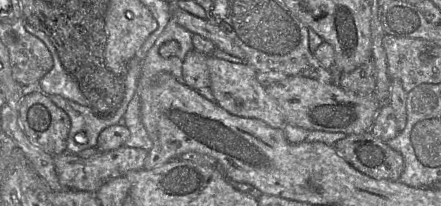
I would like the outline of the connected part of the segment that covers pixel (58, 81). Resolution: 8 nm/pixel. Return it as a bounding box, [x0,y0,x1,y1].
[25,21,88,106]

